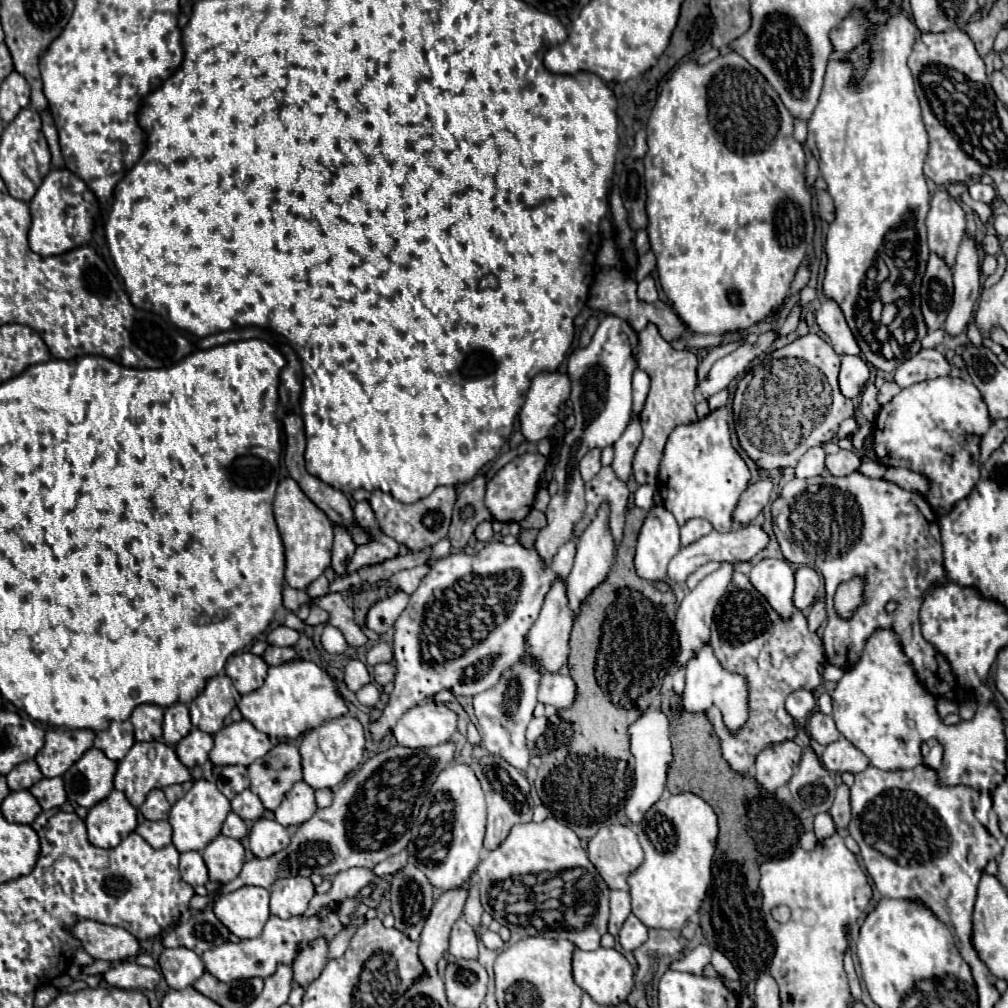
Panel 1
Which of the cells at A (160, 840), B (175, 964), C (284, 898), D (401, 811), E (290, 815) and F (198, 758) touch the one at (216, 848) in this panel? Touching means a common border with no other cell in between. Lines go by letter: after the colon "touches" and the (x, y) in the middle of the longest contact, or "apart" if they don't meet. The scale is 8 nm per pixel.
A: apart
B: apart
C: apart
D: touches (237, 874)
E: apart
F: apart

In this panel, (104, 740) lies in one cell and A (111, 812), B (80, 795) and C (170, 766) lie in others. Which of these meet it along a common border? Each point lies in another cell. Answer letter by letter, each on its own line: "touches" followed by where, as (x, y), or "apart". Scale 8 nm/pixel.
A: apart
B: touches (105, 754)
C: touches (126, 753)

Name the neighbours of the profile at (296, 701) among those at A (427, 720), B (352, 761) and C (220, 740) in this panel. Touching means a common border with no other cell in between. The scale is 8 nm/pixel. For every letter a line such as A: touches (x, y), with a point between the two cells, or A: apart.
A: apart
B: touches (321, 724)
C: touches (256, 728)

